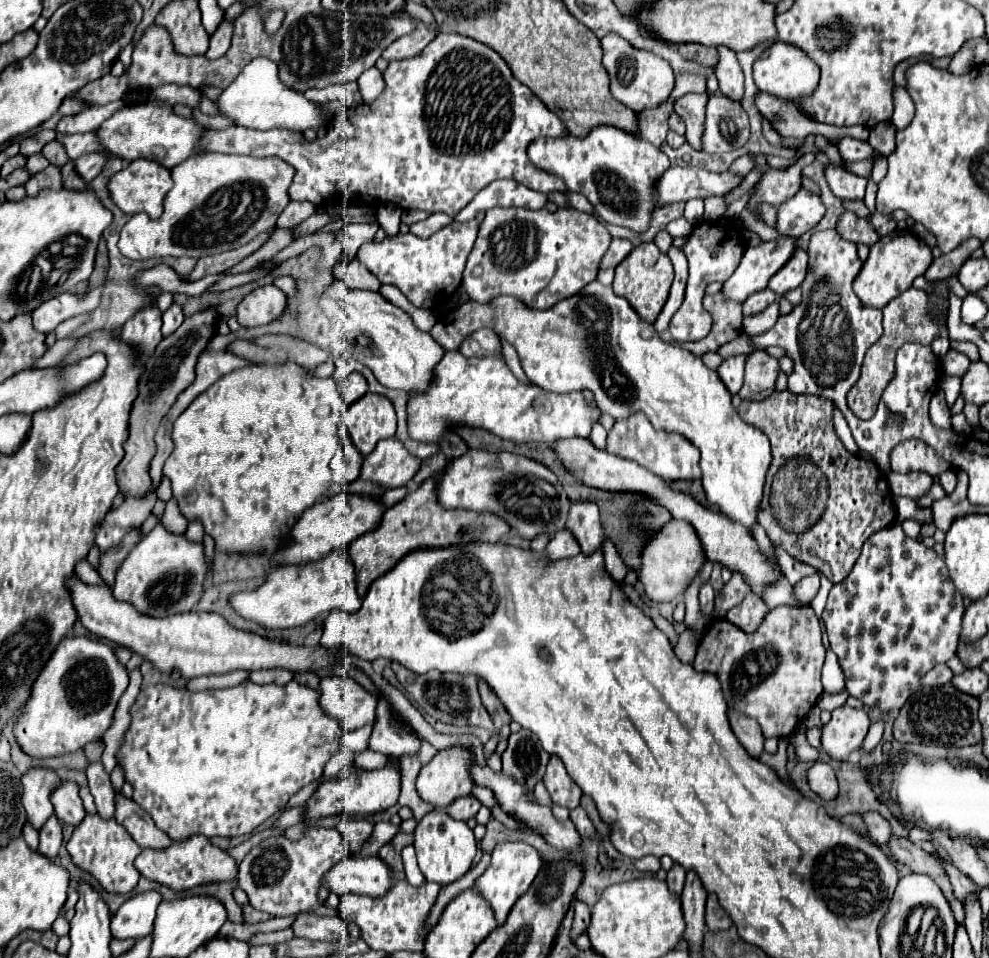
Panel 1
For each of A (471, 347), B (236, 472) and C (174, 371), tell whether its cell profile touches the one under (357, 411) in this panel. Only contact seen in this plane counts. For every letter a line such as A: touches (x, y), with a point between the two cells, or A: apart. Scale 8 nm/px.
A: apart
B: touches (344, 415)
C: apart

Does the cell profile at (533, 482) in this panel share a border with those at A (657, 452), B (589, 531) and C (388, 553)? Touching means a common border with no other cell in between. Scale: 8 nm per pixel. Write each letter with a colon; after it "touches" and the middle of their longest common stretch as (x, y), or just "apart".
A: apart
B: touches (567, 514)
C: touches (468, 509)

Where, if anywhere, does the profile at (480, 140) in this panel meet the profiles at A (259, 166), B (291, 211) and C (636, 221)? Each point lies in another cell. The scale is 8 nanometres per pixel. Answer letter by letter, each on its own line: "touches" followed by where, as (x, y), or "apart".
A: touches (262, 157)
B: touches (304, 200)
C: touches (541, 168)

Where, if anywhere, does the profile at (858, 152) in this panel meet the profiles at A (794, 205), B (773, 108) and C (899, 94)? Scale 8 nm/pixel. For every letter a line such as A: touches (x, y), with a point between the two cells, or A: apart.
A: apart
B: touches (853, 137)
C: apart

